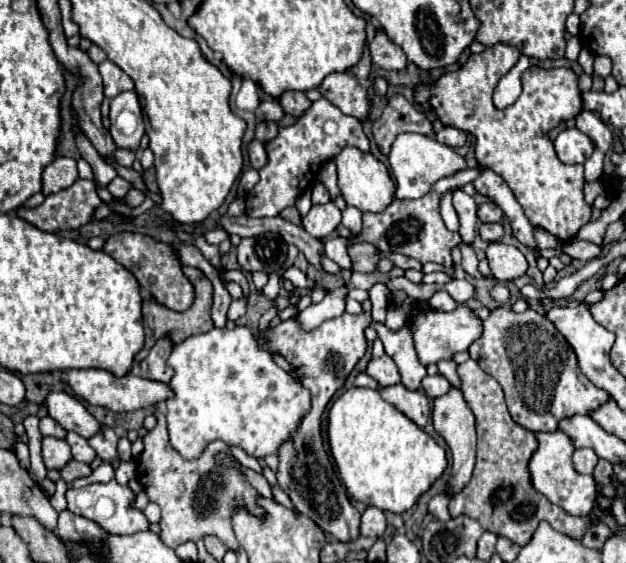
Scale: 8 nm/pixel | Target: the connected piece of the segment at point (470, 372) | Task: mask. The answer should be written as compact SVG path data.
M475 360L459 364L457 374L461 378L463 396L477 422L477 462L469 484L449 502L451 516L457 518L465 514L469 518L475 518L485 530L497 536L505 536L519 546L525 546L531 540L541 520L549 522L557 532L579 540L589 526L589 518L575 518L567 514L561 506L551 504L531 486L531 472L527 466L539 442L531 430L519 426L511 418L499 382L483 372Z

